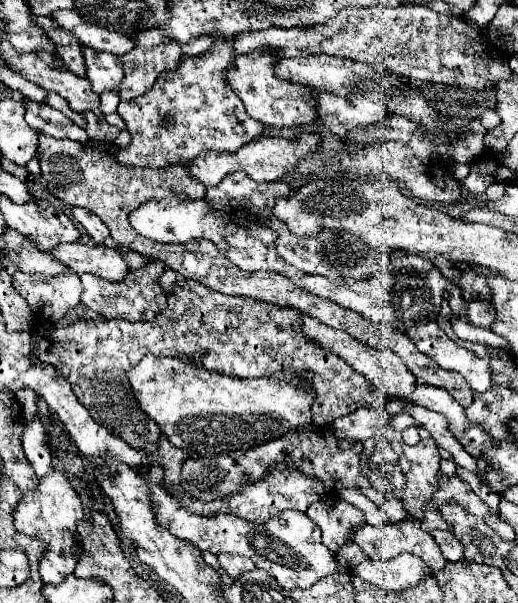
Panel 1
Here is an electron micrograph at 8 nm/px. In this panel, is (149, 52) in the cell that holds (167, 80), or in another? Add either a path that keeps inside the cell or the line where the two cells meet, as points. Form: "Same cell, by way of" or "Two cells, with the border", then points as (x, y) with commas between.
Two cells, with the border (144, 95), (146, 91), (152, 89), (158, 75), (162, 71), (174, 70), (186, 58)

